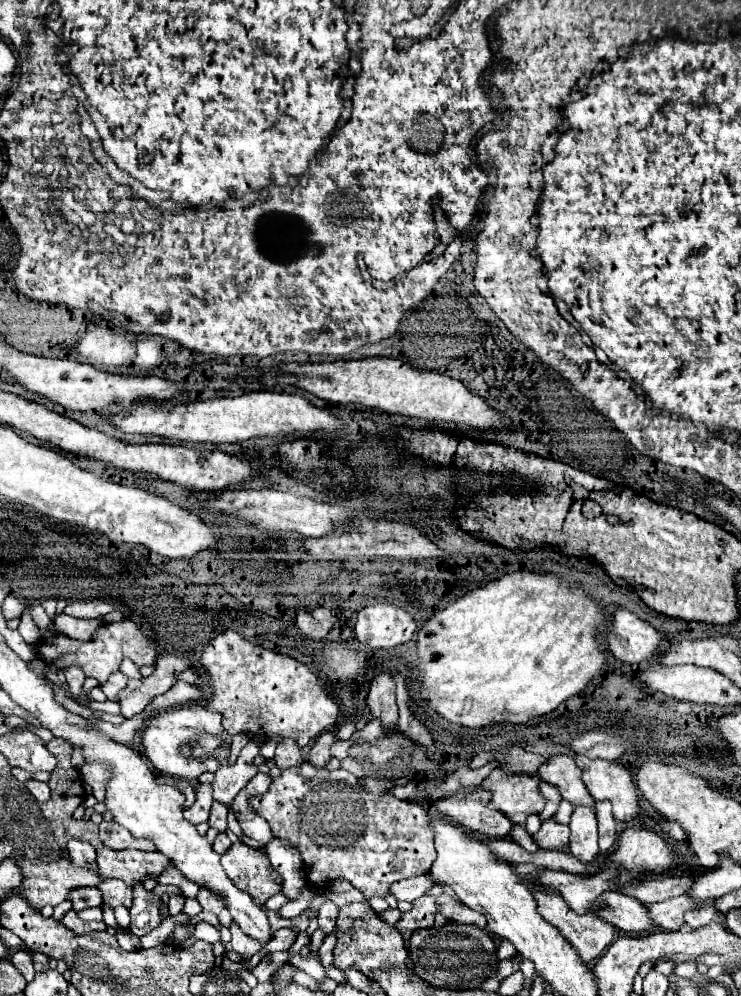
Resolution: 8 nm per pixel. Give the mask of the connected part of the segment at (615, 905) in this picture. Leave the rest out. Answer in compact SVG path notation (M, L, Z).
M604 892L594 904L594 912L598 918L624 932L642 934L654 930L652 920L648 920L648 912L644 912L644 904L624 896L622 892Z

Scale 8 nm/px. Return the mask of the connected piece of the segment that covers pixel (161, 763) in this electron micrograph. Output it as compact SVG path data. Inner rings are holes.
M190 706L190 708L168 708L166 712L160 714L152 714L146 722L146 726L142 728L142 746L144 746L144 754L148 756L148 760L154 764L154 768L160 774L168 774L174 778L184 778L184 780L196 780L202 772L206 772L206 758L194 758L190 756L190 746L194 742L198 742L204 734L212 734L216 738L220 738L220 742L228 742L228 734L222 730L220 724L220 714L204 708L204 706ZM180 744L184 744L184 750L180 750Z

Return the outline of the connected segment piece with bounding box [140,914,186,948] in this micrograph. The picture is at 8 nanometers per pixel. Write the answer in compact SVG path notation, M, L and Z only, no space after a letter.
M178 914L178 916L170 916L168 920L164 920L164 924L160 924L156 930L152 930L152 932L148 932L146 936L142 936L140 938L140 942L142 942L142 948L152 948L152 946L158 946L158 944L162 944L172 932L174 932L174 928L178 926L178 924L184 924L184 914Z

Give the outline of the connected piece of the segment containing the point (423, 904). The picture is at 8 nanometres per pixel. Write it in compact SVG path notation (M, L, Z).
M422 896L420 900L412 902L412 910L404 912L402 918L394 924L396 930L402 934L404 940L410 940L412 932L422 928L432 928L436 916L436 904L432 896Z

